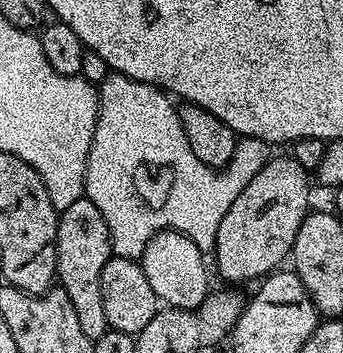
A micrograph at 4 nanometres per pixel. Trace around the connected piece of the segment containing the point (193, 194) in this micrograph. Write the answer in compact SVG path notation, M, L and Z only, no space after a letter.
M112 72L99 83L98 97L100 111L96 117L90 156L86 160L84 192L94 208L106 216L113 255L138 260L146 244L160 230L176 230L189 237L203 252L215 251L216 233L222 224L222 216L230 212L230 204L238 200L242 188L246 188L246 184L250 184L250 180L254 180L258 171L268 163L269 143L257 138L240 138L230 164L223 170L211 170L198 160L198 156L194 156L194 152L190 152L186 132L182 132L180 111L165 91Z

